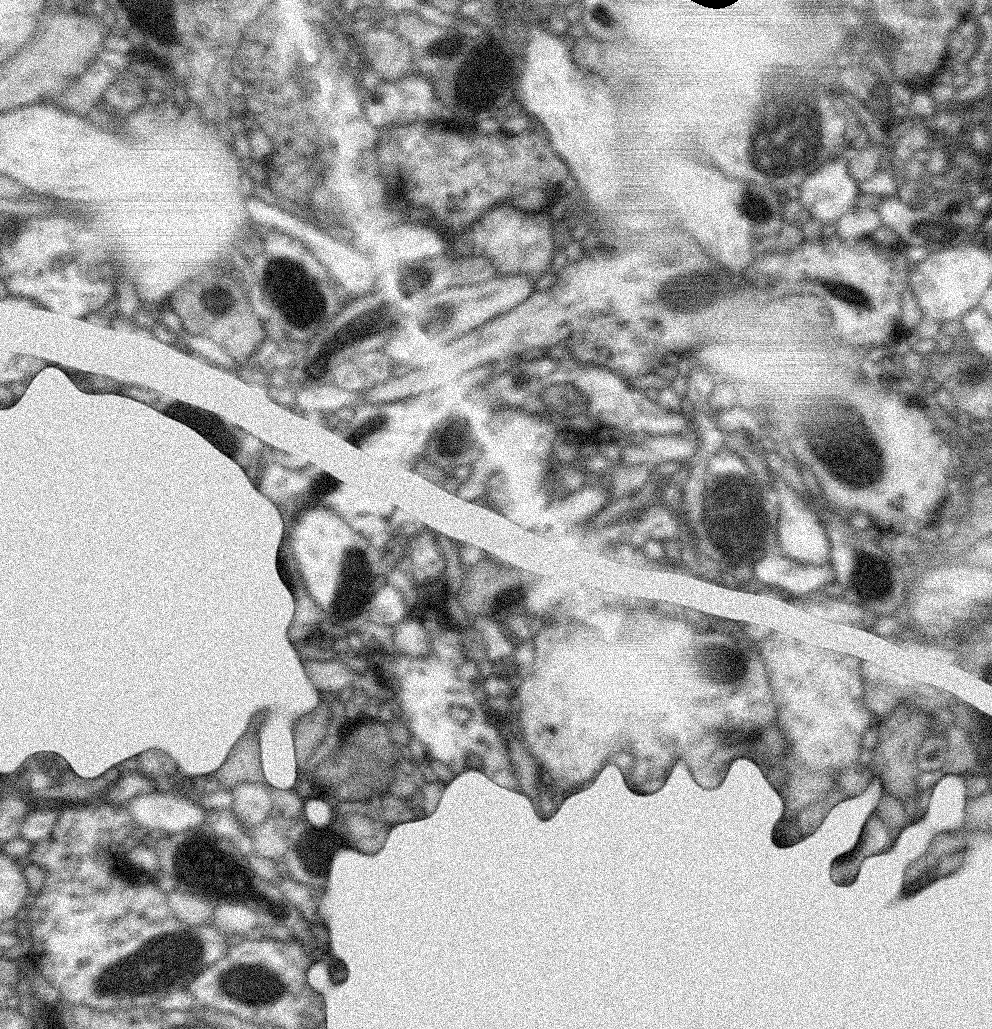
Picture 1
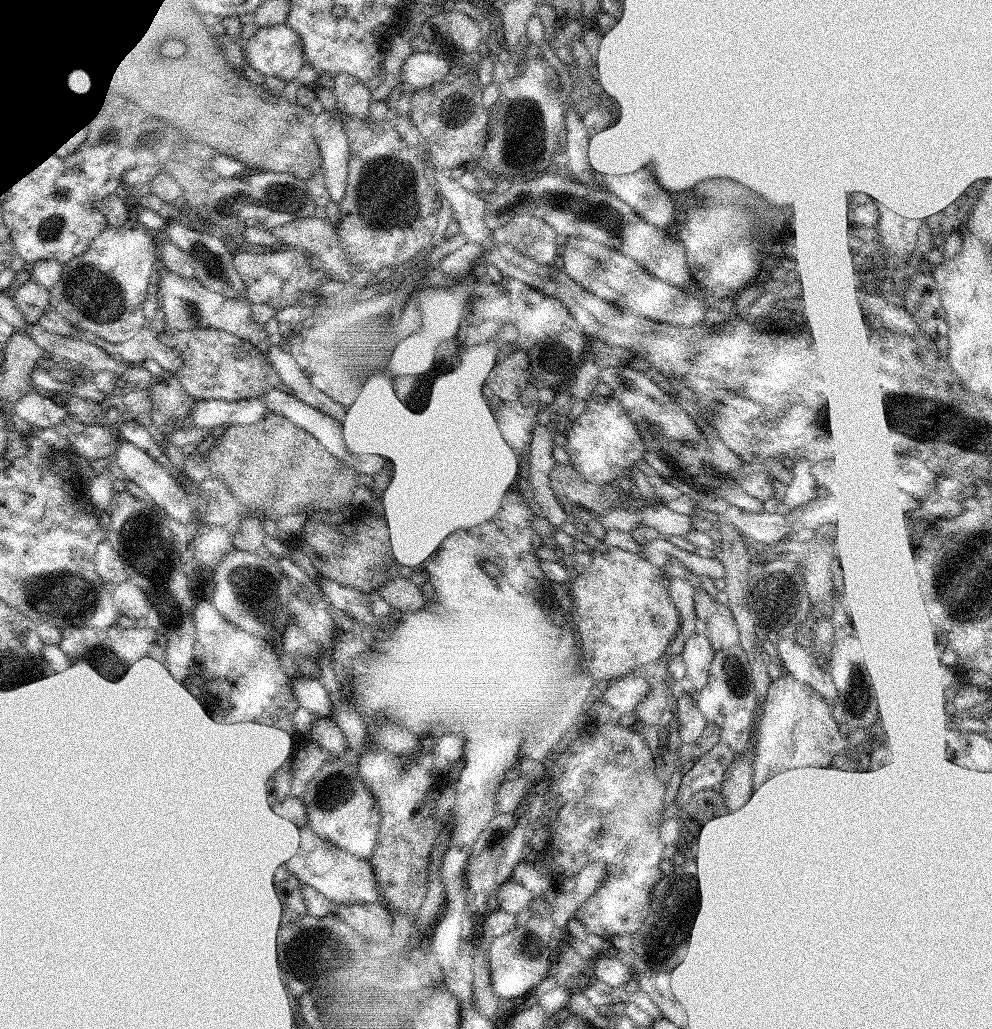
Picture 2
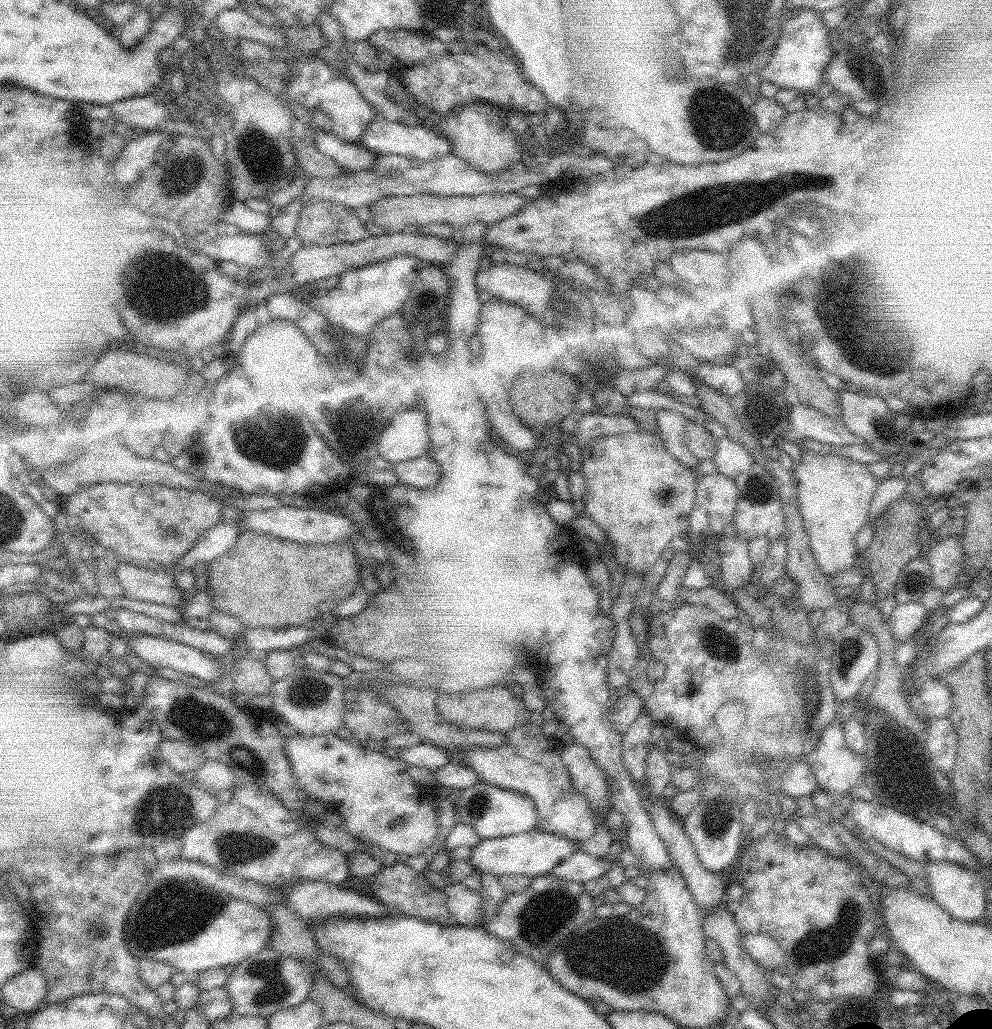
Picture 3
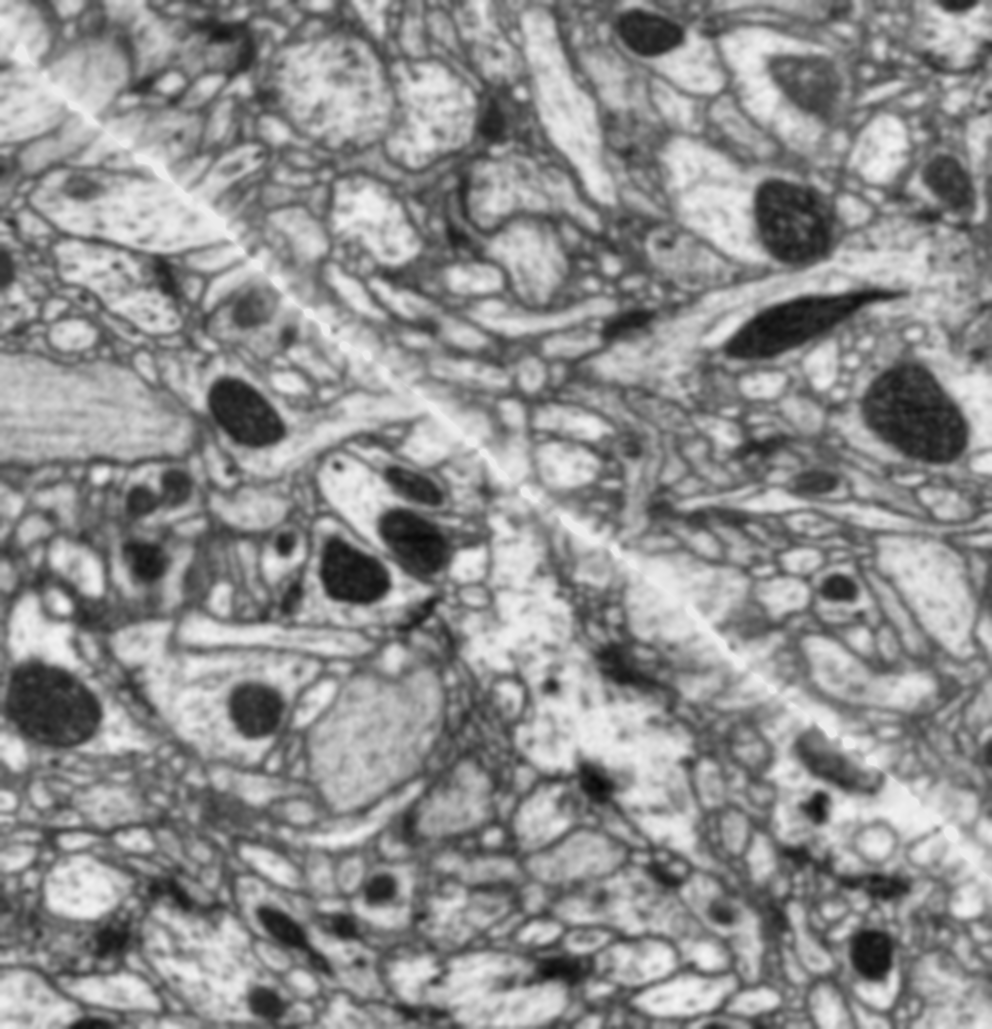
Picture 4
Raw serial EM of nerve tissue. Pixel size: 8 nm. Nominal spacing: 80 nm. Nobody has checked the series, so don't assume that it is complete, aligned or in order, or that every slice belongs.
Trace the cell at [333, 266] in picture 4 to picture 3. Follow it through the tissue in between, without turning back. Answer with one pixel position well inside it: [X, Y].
[312, 161]

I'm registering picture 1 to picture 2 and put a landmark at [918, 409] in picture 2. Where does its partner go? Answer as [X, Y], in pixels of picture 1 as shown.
[693, 283]

